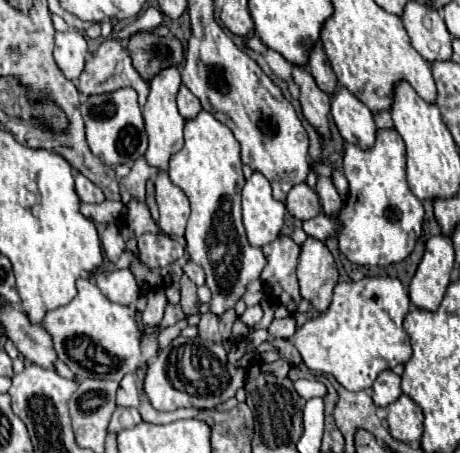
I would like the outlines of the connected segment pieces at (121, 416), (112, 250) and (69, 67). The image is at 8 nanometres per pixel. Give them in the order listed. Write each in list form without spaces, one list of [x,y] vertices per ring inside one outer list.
[[[117,408],[113,412],[109,430],[111,432],[121,432],[125,428],[133,428],[137,422],[141,422],[141,416],[139,416],[137,408]]]
[[[110,224],[106,227],[101,235],[101,248],[105,252],[105,256],[115,264],[119,260],[119,256],[125,250],[125,240],[121,238],[119,228],[116,224]]]
[[[77,30],[55,32],[55,62],[61,68],[61,72],[75,84],[85,64],[85,56],[87,56],[87,42],[81,32]]]

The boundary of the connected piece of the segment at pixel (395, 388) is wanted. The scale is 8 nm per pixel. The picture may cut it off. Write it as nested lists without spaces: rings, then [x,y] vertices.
[[[383,370],[373,384],[373,402],[377,406],[389,406],[393,400],[397,400],[403,394],[399,384],[401,378],[397,374],[393,374],[391,370]]]

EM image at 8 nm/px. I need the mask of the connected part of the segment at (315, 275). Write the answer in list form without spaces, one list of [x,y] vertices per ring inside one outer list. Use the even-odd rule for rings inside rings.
[[[309,236],[303,242],[297,260],[297,278],[303,298],[311,300],[317,312],[329,308],[329,300],[337,282],[337,268],[329,248],[321,240]]]

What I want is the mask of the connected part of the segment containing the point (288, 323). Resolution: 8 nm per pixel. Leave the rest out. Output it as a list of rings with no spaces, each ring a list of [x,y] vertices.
[[[287,316],[283,320],[273,320],[271,326],[269,326],[269,336],[271,338],[283,338],[283,340],[289,340],[295,332],[295,318],[293,316]]]

